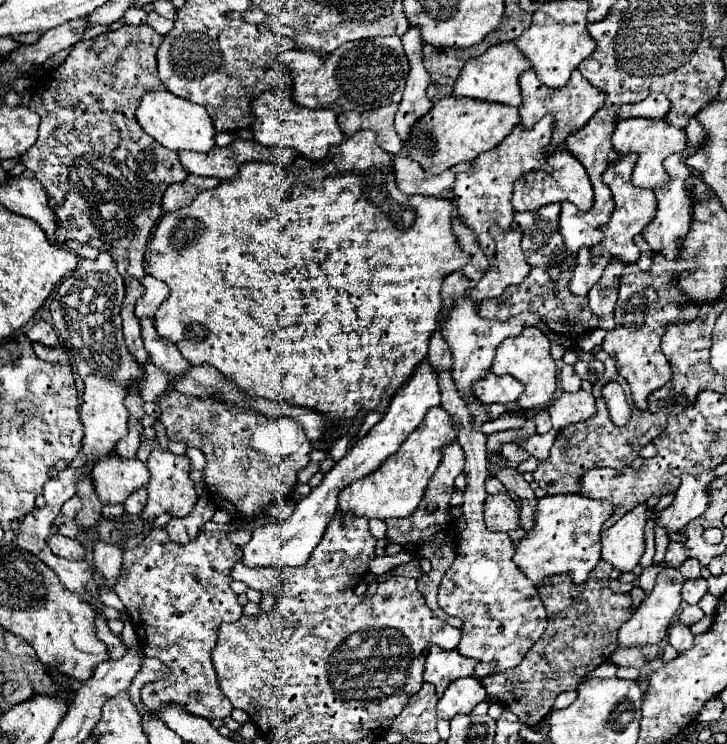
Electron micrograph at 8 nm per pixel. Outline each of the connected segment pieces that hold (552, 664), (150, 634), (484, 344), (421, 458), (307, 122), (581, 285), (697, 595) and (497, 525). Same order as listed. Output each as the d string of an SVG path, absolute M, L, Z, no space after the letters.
M601 559L597 563L597 567L593 569L591 577L581 585L575 585L569 575L555 575L555 577L543 581L543 585L539 583L537 591L547 609L549 625L547 625L543 637L531 647L531 651L527 653L527 657L523 659L523 663L519 667L483 677L481 683L487 689L487 699L499 701L503 707L511 709L521 719L521 723L531 727L531 725L543 721L551 713L553 701L557 699L559 693L575 691L583 677L587 677L595 667L599 667L601 663L605 663L611 657L611 653L617 649L617 631L631 617L631 595L619 595L619 593L611 591L611 587L609 587L611 571L613 571L613 567Z
M163 527L153 529L139 547L127 549L123 553L123 569L115 585L115 593L127 607L129 619L135 627L145 657L155 657L169 667L169 675L165 679L153 681L141 691L141 699L149 707L149 711L161 709L165 703L177 703L183 705L189 713L201 715L209 721L225 719L231 715L233 705L219 691L217 675L211 663L211 651L217 641L219 625L233 623L243 613L243 607L237 603L237 595L231 589L231 581L233 581L231 569L239 559L241 559L241 549L233 545L227 539L227 533L223 531L205 531L187 545L175 545L167 537Z
M467 295L455 299L451 303L451 307L447 309L441 333L443 333L443 337L445 337L445 341L447 341L449 349L451 349L451 355L453 355L451 377L455 381L455 387L457 387L461 399L467 403L467 407L471 411L471 423L473 423L475 431L479 431L481 425L485 421L489 421L491 417L489 417L489 407L487 405L479 405L479 399L473 393L473 383L483 379L489 373L493 357L495 357L495 349L499 347L499 343L503 339L519 337L525 327L533 327L533 325L543 329L545 333L549 333L549 329L545 327L543 319L537 313L533 313L533 311L523 311L519 315L513 315L509 321L487 321L487 319L481 319L479 313L477 313L475 301L471 297L467 297Z
M431 407L425 415L425 419L419 423L419 427L401 443L401 447L363 479L353 481L339 493L339 511L341 513L355 513L357 517L377 517L377 519L389 519L389 517L409 517L419 501L423 499L425 485L435 473L443 453L441 449L447 445L447 441L455 441L457 431L453 429L451 415L441 407Z
M279 89L279 91L267 91L261 93L253 101L253 113L255 113L255 125L253 135L255 141L261 145L285 145L297 149L305 159L319 161L327 157L331 145L339 145L343 141L343 133L339 125L335 123L335 113L331 109L307 109L299 107L291 99L291 89Z
M581 249L577 253L577 259L579 259L579 265L575 269L569 289L577 295L587 295L591 285L595 285L595 281L601 277L601 273L604 273L606 265L611 261L611 256L605 252L599 257L593 257L589 249Z
M687 579L683 585L683 601L689 605L699 603L699 599L707 593L707 581L705 579Z
M507 493L489 495L485 501L485 525L491 531L519 529L519 507Z

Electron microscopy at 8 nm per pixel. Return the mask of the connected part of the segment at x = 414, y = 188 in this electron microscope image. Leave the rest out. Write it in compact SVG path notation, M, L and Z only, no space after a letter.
M399 153L393 157L393 171L395 171L395 183L405 195L433 195L441 197L443 189L453 187L453 181L457 173L471 169L469 163L459 163L439 175L425 173L413 159L409 159L405 153Z

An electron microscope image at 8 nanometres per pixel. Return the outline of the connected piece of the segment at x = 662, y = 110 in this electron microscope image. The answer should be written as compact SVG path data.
M651 93L647 99L635 105L623 105L619 109L619 119L629 117L647 117L647 119L663 119L669 113L669 99L665 93Z

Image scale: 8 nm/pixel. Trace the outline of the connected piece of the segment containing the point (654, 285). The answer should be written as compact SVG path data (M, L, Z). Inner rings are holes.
M659 253L653 255L653 267L649 271L641 271L635 263L623 269L619 301L615 309L617 327L605 335L601 347L615 359L619 375L627 379L637 409L647 409L647 397L671 379L669 361L661 351L661 337L665 335L667 327L671 323L687 323L699 315L695 307L697 303L691 301L691 297L685 297L683 291L669 279L691 275L693 269L695 261L667 261Z

